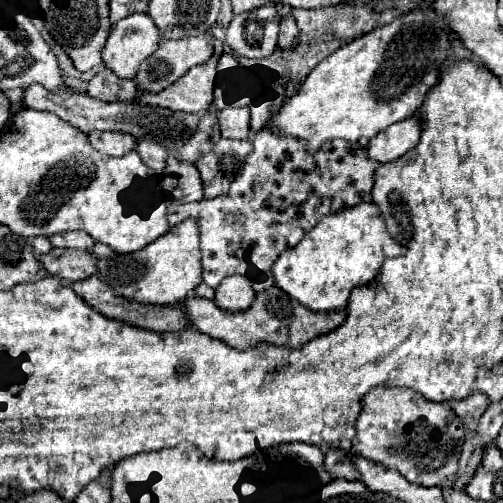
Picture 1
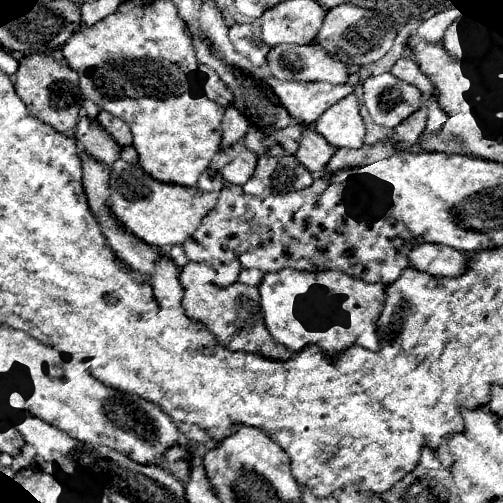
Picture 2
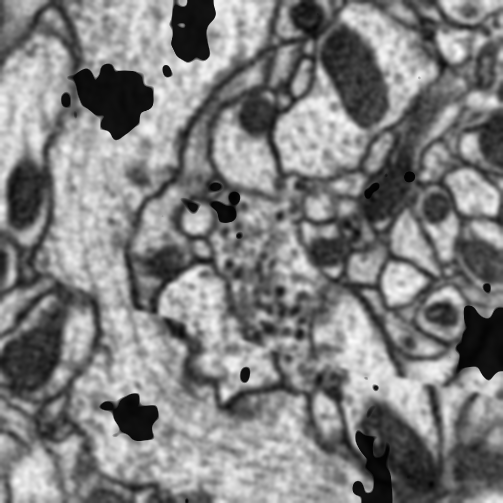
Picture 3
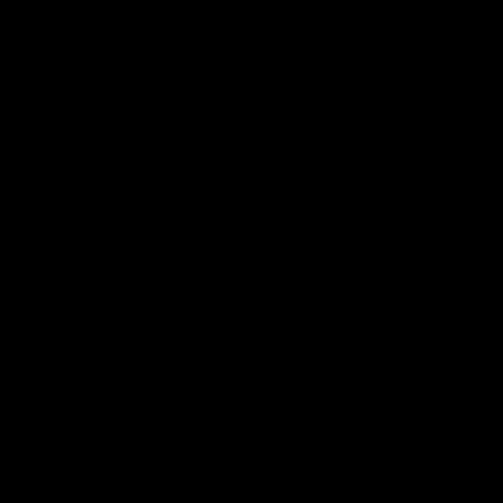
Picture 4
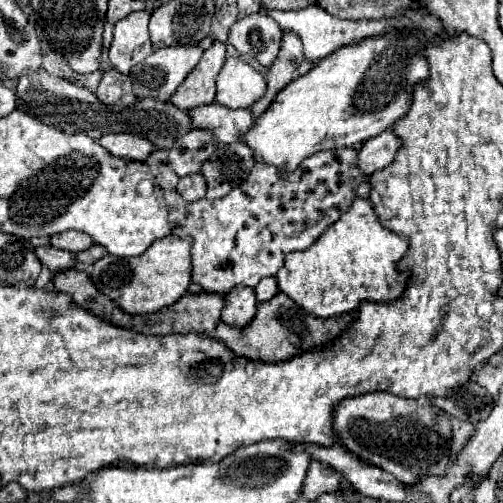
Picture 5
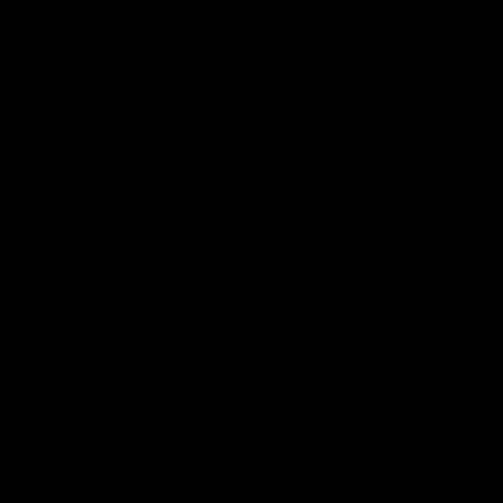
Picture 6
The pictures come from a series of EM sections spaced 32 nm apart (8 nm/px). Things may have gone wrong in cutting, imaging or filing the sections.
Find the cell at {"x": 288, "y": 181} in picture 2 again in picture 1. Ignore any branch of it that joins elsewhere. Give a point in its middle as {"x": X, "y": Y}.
{"x": 218, "y": 169}

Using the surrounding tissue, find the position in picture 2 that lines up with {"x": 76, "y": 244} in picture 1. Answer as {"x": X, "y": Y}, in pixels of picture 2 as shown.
{"x": 116, "y": 134}

